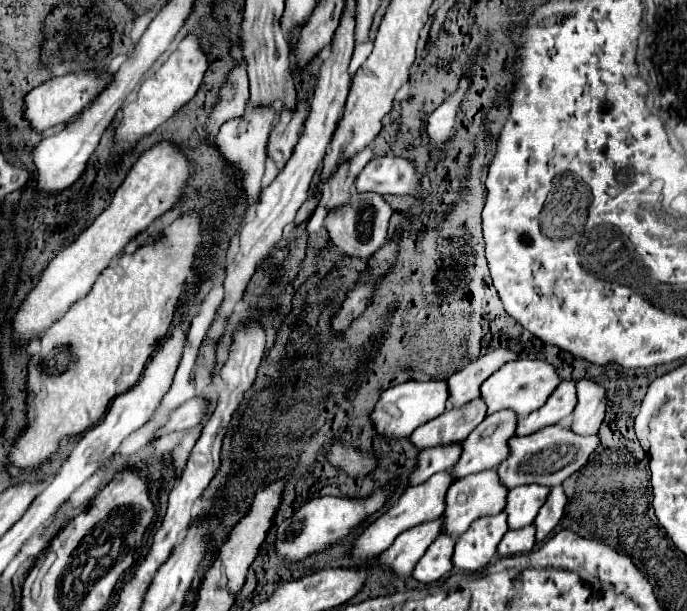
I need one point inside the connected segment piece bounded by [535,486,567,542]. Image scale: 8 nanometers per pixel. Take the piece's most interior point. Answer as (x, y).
(552, 511)

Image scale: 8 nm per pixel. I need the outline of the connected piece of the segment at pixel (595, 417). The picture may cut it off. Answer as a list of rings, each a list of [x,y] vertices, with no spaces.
[[[581,378],[577,382],[577,398],[579,398],[579,404],[571,416],[571,430],[575,434],[597,434],[607,412],[607,390],[591,378]]]

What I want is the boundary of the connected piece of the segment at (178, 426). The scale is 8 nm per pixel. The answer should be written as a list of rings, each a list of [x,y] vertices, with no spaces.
[[[191,398],[187,400],[185,404],[181,404],[179,408],[175,408],[171,414],[169,414],[169,420],[165,422],[163,428],[159,428],[155,434],[153,434],[153,440],[165,436],[165,434],[171,434],[171,432],[179,432],[179,430],[187,430],[187,428],[193,428],[197,426],[203,416],[205,416],[205,410],[209,408],[211,404],[203,398]]]

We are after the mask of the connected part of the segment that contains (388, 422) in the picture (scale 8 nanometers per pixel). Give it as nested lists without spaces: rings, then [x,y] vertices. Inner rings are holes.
[[[409,380],[409,382],[397,384],[397,386],[385,390],[381,394],[381,400],[377,402],[371,418],[373,418],[377,432],[383,436],[391,436],[391,438],[411,436],[415,428],[419,428],[421,424],[425,424],[431,418],[437,418],[439,414],[445,412],[447,398],[449,398],[449,390],[447,390],[445,380],[429,380],[429,382]]]

